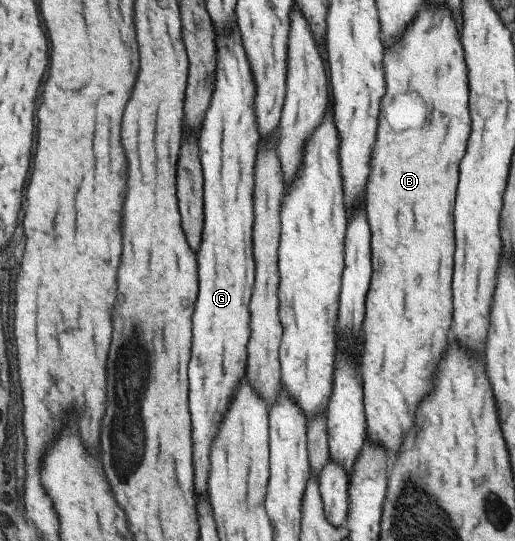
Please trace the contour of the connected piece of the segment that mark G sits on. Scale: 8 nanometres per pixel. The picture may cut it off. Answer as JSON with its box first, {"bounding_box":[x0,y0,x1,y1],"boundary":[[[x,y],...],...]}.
{"bounding_box":[187,32,257,494],"boundary":[[[239,32],[231,36],[217,36],[217,62],[215,62],[215,92],[211,96],[209,112],[205,112],[197,146],[203,170],[203,238],[197,252],[197,276],[199,276],[199,296],[195,300],[195,310],[191,318],[193,338],[191,338],[191,362],[187,368],[189,378],[189,412],[191,412],[191,440],[193,440],[193,486],[195,494],[207,494],[207,474],[209,474],[209,446],[215,436],[217,424],[221,422],[227,404],[245,374],[245,346],[249,340],[249,312],[247,302],[253,288],[253,258],[251,258],[251,224],[253,224],[253,160],[257,150],[257,130],[253,114],[253,78],[249,64],[245,60],[243,48],[239,44]]]}

